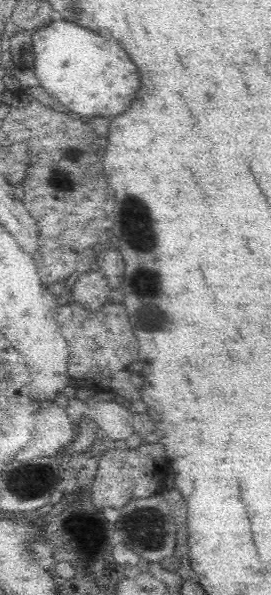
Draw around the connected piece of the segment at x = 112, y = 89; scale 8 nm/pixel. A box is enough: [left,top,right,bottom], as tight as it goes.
[31,18,140,116]

